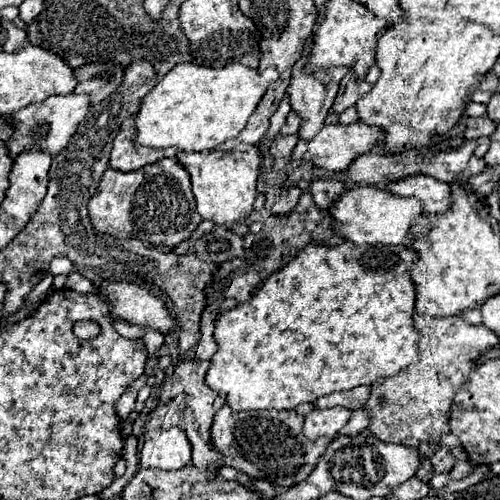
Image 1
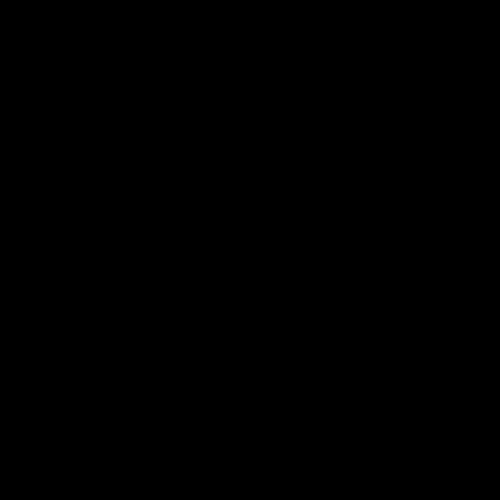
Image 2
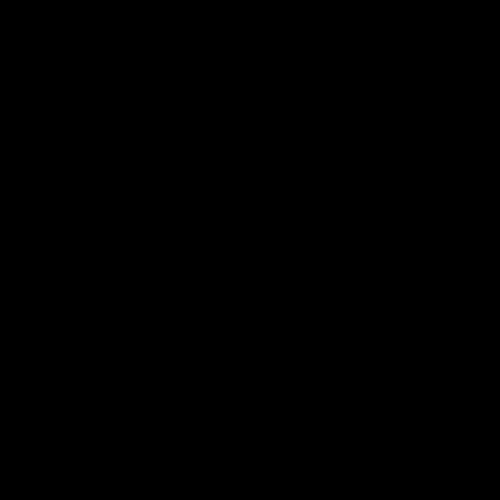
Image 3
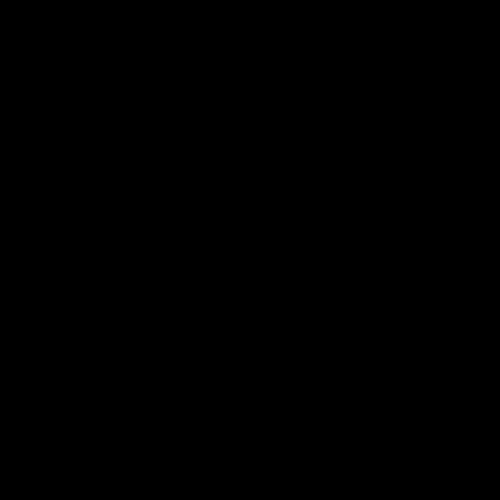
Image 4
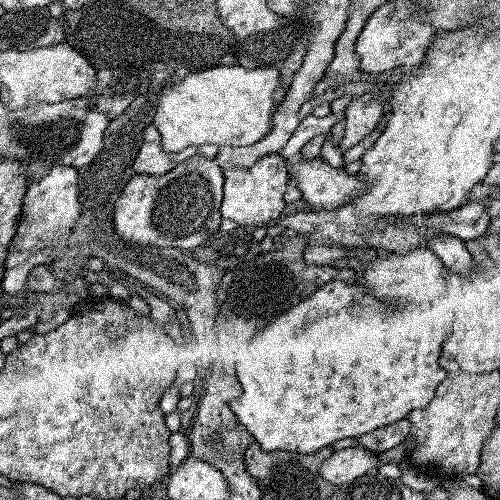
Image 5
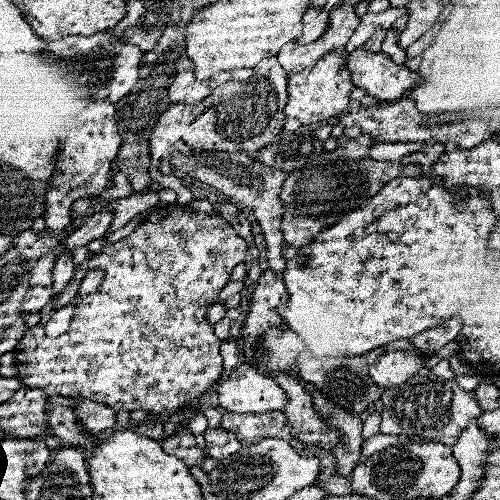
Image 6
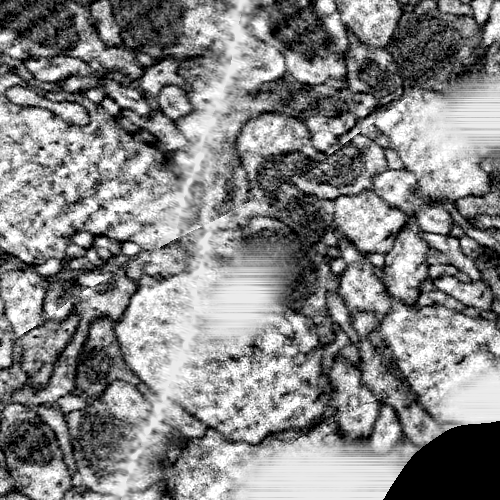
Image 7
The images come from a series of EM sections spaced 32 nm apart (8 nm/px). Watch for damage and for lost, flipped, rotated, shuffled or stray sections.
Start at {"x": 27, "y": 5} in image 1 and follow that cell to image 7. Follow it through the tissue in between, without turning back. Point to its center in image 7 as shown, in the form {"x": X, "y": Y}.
{"x": 450, "y": 5}

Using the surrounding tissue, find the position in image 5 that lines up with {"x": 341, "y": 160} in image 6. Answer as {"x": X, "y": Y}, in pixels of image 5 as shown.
{"x": 274, "y": 262}

